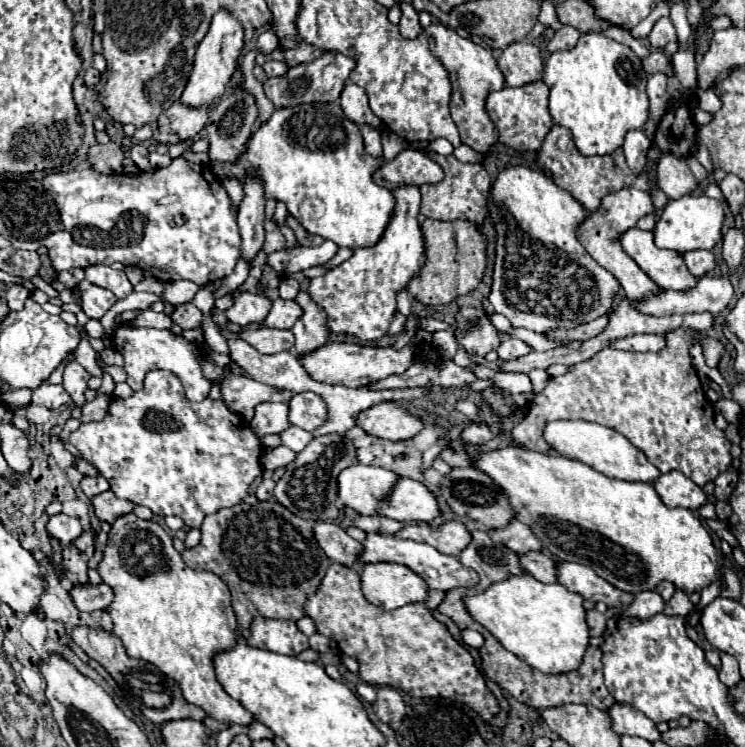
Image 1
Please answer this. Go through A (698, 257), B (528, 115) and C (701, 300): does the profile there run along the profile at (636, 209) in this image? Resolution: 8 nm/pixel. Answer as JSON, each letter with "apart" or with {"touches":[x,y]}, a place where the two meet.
{"A":"apart","B":"apart","C":{"touches":[646,299]}}

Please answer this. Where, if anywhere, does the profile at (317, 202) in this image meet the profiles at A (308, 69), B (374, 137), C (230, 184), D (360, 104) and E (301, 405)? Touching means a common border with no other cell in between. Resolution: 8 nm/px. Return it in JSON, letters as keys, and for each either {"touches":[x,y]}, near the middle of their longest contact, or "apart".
{"A":{"touches":[306,103]},"B":{"touches":[364,146]},"C":{"touches":[231,176]},"D":{"touches":[346,115]},"E":"apart"}

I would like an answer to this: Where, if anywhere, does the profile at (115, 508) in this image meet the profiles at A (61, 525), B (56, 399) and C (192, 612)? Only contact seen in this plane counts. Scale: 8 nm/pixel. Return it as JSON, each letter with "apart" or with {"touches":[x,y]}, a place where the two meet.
{"A":"apart","B":"apart","C":{"touches":[122,516]}}

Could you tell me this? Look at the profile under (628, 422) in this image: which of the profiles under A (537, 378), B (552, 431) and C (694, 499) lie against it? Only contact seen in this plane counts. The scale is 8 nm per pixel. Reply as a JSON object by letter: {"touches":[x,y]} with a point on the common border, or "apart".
{"A":{"touches":[544,386]},"B":{"touches":[608,428]},"C":{"touches":[685,475]}}

